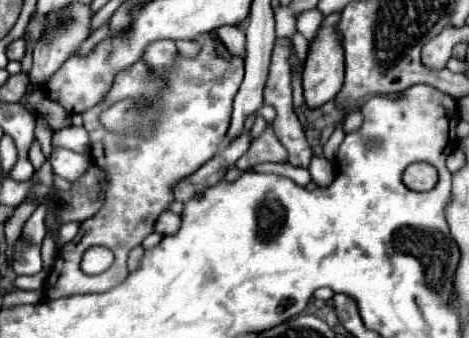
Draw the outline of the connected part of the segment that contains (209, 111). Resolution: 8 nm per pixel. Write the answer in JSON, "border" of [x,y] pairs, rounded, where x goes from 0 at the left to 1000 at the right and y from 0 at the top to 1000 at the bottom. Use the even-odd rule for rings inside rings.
{"border":[[[431,101],[422,124],[431,130],[431,154],[418,172],[380,166],[371,207],[354,231],[324,231],[307,183],[290,183],[273,207],[252,213],[222,296],[175,337],[198,482],[230,509],[230,562],[217,621],[200,645],[179,651],[166,698],[128,734],[119,781],[98,828],[98,876],[107,888],[149,870],[226,864],[252,846],[273,811],[273,746],[320,686],[328,686],[333,645],[371,592],[371,544],[422,503],[461,456],[465,426],[482,402],[490,367],[495,296],[520,231],[520,183],[516,172],[495,166],[452,101]],[[264,290],[311,290],[341,302],[341,355],[324,408],[256,402],[217,379],[209,361],[213,331],[222,331],[239,302]],[[205,722],[235,734],[247,769],[226,805],[188,817],[171,799],[166,775],[175,769],[179,746]]]}

